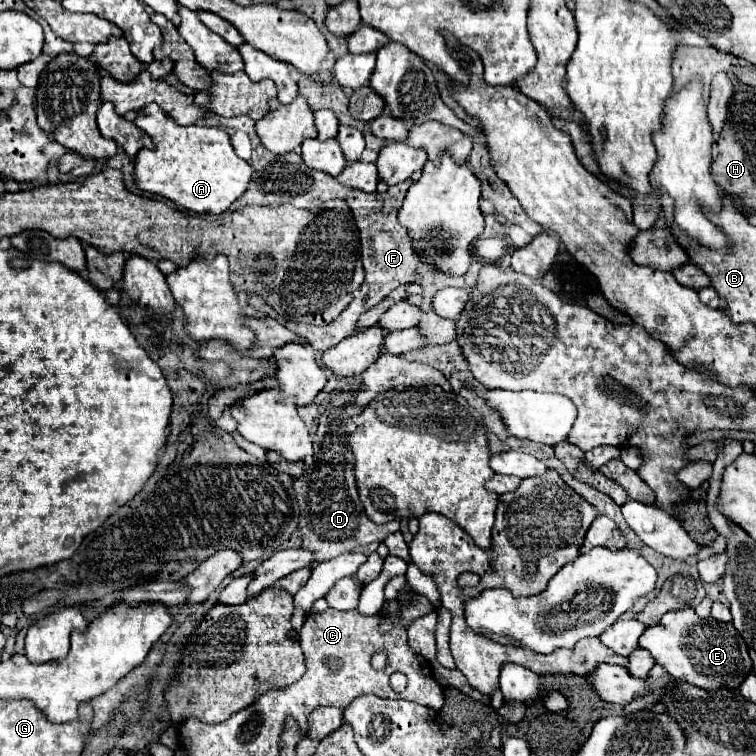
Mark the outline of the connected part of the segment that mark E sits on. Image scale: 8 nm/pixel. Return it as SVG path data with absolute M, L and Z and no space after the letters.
M676 610L662 616L660 624L650 626L642 634L640 646L650 650L654 660L660 662L676 680L694 684L708 692L718 688L738 690L738 686L752 672L746 642L734 630L734 626L716 622L714 618L702 620L694 614L694 610Z

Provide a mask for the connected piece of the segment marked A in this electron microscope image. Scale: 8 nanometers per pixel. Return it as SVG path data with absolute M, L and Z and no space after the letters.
M156 104L139 110L134 123L140 119L140 128L154 140L152 150L140 150L136 156L136 184L140 190L160 194L172 200L176 206L200 212L200 214L222 214L228 206L238 200L252 180L252 166L236 156L228 132L210 126L182 126Z

